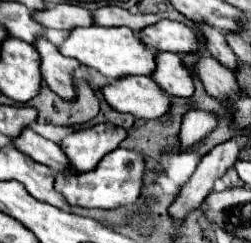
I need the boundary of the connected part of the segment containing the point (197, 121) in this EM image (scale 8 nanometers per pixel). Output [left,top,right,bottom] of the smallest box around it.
[180,111,216,149]

